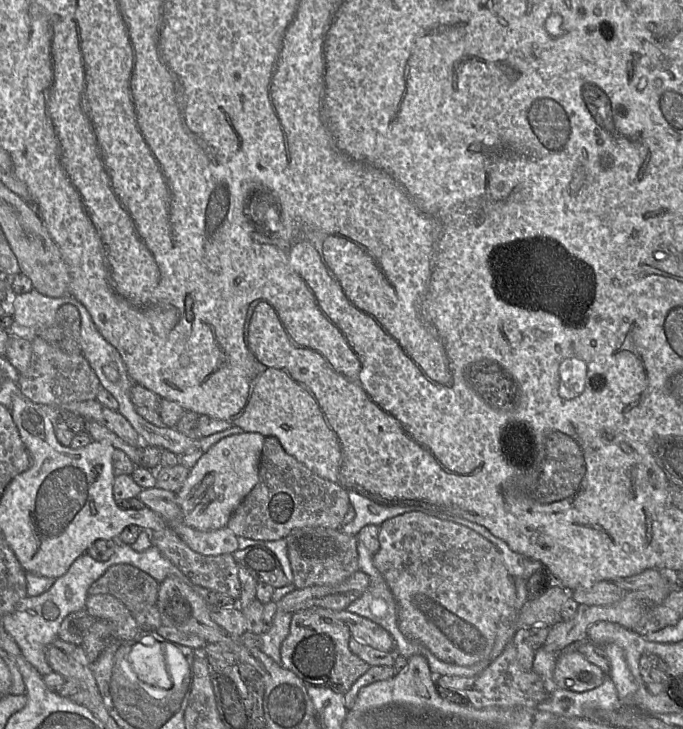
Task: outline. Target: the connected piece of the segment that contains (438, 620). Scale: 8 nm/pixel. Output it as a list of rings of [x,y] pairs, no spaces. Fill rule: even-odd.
[[[408,512],[390,518],[379,526],[379,550],[373,555],[375,568],[384,577],[398,607],[398,627],[401,633],[411,641],[426,647],[436,658],[460,666],[472,666],[487,659],[494,646],[497,628],[502,616],[516,615],[516,589],[514,578],[509,574],[500,551],[489,540],[477,532],[451,521],[439,519],[424,512]]]

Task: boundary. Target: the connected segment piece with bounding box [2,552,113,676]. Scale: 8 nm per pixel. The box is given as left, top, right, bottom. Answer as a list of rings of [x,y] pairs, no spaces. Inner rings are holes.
[[[86,552],[72,563],[63,576],[55,580],[48,591],[39,596],[24,598],[18,603],[13,612],[2,616],[2,624],[5,631],[17,643],[24,658],[42,676],[53,672],[47,663],[45,652],[47,646],[58,639],[58,632],[62,621],[70,613],[86,609],[86,600],[90,586],[111,566],[113,565],[110,564],[109,559],[99,562]]]

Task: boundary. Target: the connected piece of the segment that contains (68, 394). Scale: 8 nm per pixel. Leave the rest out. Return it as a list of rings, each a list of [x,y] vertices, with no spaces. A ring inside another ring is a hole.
[[[35,337],[31,345],[32,356],[29,367],[19,375],[17,382],[24,396],[35,403],[54,409],[63,409],[73,402],[96,399],[101,384],[83,354],[66,353],[40,337]]]

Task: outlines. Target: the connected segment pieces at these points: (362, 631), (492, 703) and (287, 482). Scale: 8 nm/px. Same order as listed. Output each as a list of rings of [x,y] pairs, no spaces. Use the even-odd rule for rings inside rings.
[[[342,610],[336,618],[350,629],[353,638],[380,651],[394,651],[395,642],[391,634],[375,622],[355,613]]]
[[[511,641],[506,645],[501,654],[491,661],[491,663],[480,673],[472,677],[455,676],[455,675],[443,675],[435,677],[438,686],[444,688],[454,689],[458,692],[464,693],[469,704],[476,709],[483,709],[487,707],[501,707],[511,708],[515,706],[523,706],[528,708],[537,708],[539,703],[542,703],[548,698],[547,691],[545,690],[543,681],[540,676],[533,670],[525,670],[519,664],[517,659],[517,650]]]
[[[266,437],[258,482],[235,510],[226,527],[237,537],[276,541],[301,528],[339,530],[349,508],[350,500],[345,488],[312,472],[288,454],[277,438]]]

